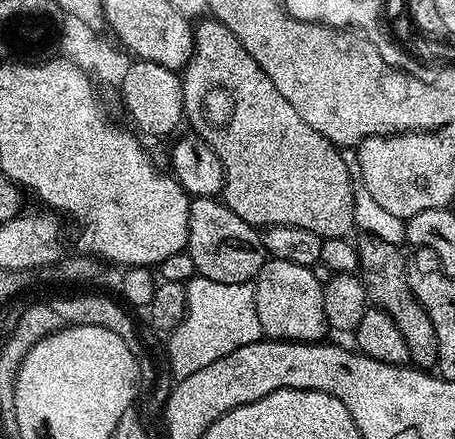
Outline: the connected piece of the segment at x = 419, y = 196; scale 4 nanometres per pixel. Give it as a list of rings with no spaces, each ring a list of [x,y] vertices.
[[[432,133],[390,134],[360,143],[362,184],[394,216],[402,219],[432,210]]]

